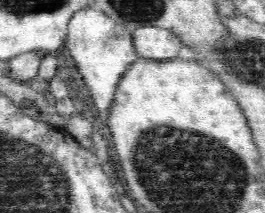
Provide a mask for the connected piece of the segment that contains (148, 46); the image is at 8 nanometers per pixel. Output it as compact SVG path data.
M143 26L133 33L133 44L138 58L164 61L176 58L183 43L171 30L157 26Z

